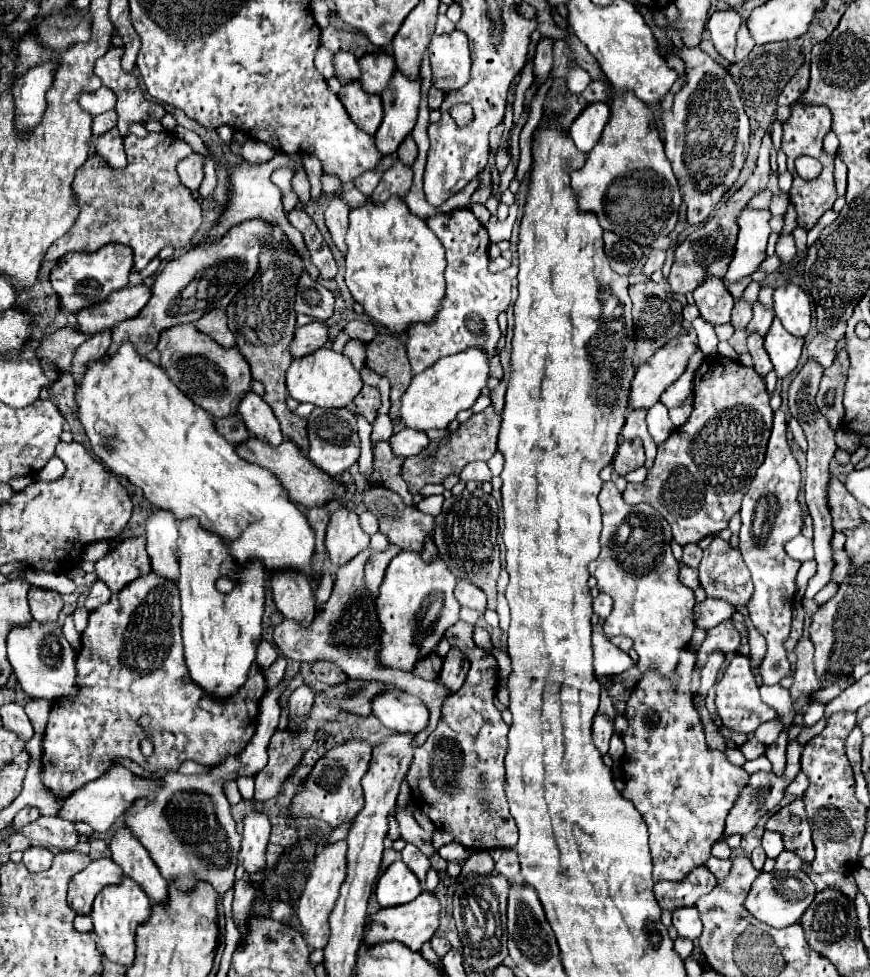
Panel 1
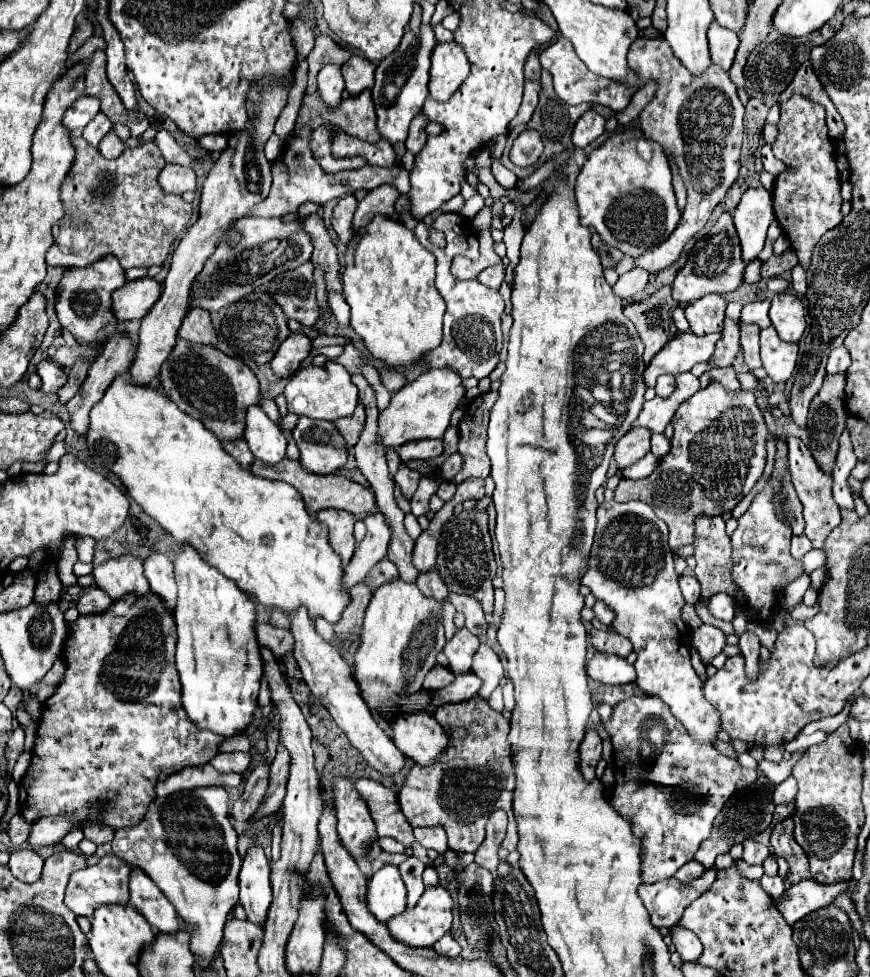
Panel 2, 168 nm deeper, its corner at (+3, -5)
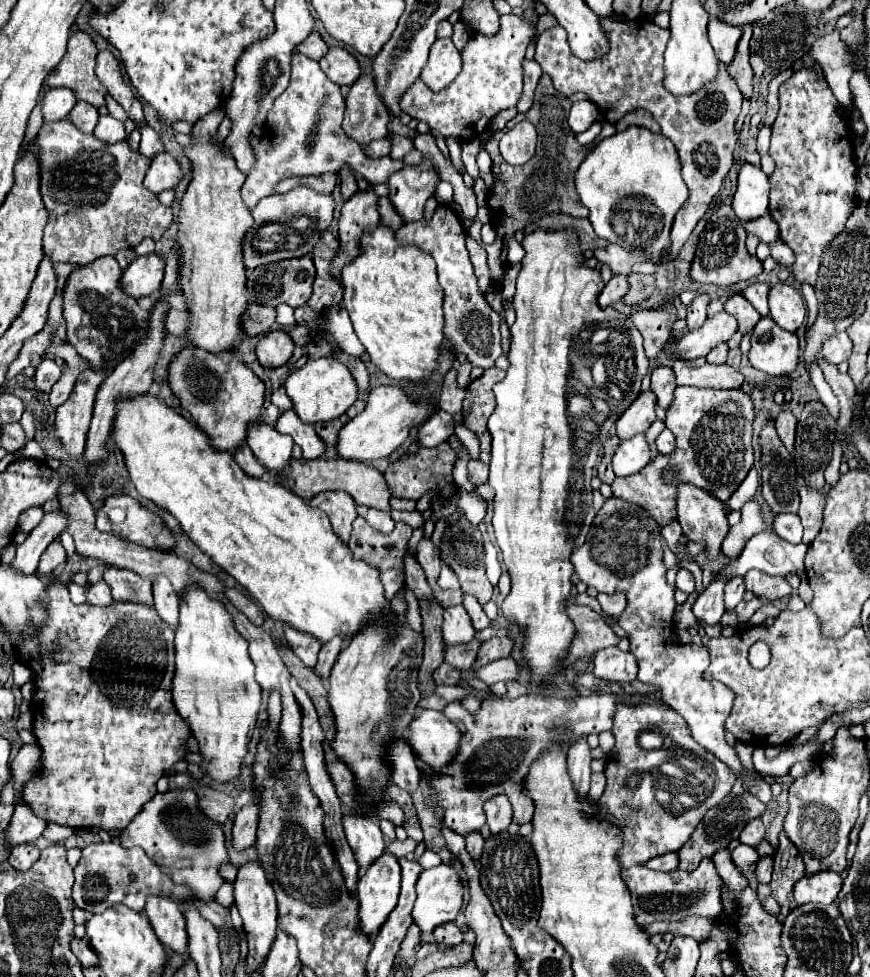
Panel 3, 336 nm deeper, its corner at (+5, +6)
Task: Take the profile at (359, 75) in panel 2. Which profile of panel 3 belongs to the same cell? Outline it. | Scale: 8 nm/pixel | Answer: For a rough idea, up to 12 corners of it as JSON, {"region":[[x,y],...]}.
{"region":[[331,47],[319,65],[337,85],[353,85],[361,75],[357,59]]}

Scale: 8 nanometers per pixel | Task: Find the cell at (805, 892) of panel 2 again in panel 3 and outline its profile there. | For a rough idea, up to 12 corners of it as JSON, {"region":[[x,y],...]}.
{"region":[[831,871],[803,875],[797,905],[831,905],[843,879]]}

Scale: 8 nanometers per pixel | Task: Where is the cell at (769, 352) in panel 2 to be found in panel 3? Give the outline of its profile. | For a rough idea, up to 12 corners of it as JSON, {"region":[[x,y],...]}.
{"region":[[771,317],[751,335],[749,363],[767,375],[789,375],[799,339]]}

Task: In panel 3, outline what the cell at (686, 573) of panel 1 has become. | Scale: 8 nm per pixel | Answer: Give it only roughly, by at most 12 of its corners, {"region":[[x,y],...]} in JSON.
{"region":[[679,569],[675,585],[687,593],[695,591],[691,571]]}

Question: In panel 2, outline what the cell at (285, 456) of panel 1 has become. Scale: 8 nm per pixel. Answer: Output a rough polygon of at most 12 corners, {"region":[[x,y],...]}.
{"region":[[255,460],[255,476],[291,484],[315,516],[323,508],[377,512],[375,494],[341,474],[311,474],[297,460]]}

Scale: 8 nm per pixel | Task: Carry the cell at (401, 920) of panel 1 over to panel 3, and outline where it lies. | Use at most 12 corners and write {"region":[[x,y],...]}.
{"region":[[449,865],[417,881],[421,933],[455,921],[463,885]]}

